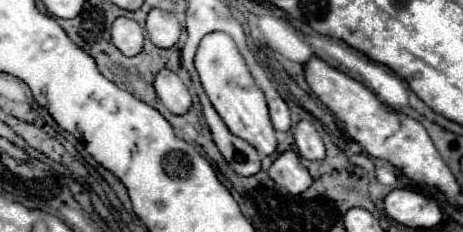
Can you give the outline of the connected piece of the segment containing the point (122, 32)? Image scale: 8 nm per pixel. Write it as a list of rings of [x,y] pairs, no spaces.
[[[118,17],[112,25],[112,43],[126,55],[134,57],[142,51],[144,45],[144,31],[134,19]]]

